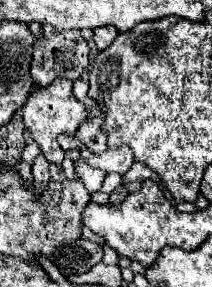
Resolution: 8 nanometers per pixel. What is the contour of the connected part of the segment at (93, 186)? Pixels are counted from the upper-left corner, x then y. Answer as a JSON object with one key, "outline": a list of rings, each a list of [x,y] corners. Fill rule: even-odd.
{"outline":[[[85,159],[75,161],[75,171],[77,171],[79,179],[83,181],[83,185],[85,185],[85,189],[87,189],[89,193],[99,191],[99,189],[101,189],[101,185],[103,185],[103,179],[105,179],[105,175],[107,175],[105,171],[99,171],[99,169],[89,167]]]}

